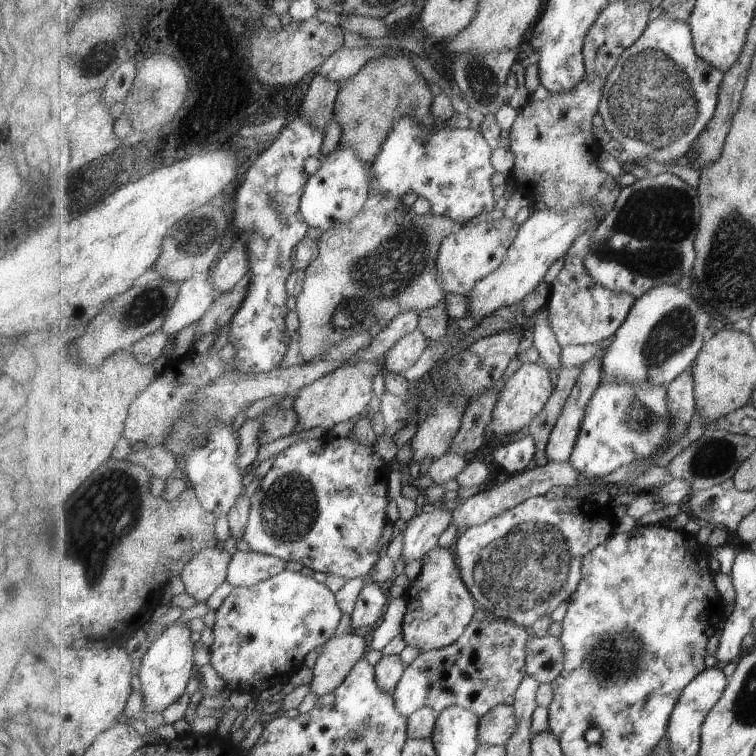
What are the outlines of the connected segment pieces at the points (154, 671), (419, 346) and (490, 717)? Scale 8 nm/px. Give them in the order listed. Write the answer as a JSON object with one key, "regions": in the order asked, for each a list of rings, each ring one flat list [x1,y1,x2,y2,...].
{"regions":[[[175,621,169,623,164,628,161,637,151,644,137,671,142,684,141,692,144,696,143,707,145,708,142,712,157,711,162,714,185,695,187,684,197,669,195,660,193,660,195,640,192,637,194,637,193,630,189,623,183,624,183,622]],[[417,328,402,340,399,340,396,346,386,355,385,368,391,373,403,375,419,361,427,348,427,338]],[[502,703,481,717,478,726,478,740,481,744,507,745,517,731,518,721,512,706]]]}

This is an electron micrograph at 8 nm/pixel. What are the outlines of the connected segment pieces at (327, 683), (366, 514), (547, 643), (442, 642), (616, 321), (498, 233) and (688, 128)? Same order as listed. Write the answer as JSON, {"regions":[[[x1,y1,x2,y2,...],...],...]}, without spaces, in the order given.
{"regions":[[[344,615,340,621,340,628,336,636,329,640,324,646,324,652,319,656,313,669,313,678,310,682,311,691,318,697,326,696,330,692,336,691,341,684,349,677,352,669,367,656,369,650,369,639,354,634,354,621,351,615]],[[349,433,344,438,323,436,302,442,296,440,284,449,262,478,259,488,250,498,252,508,244,541,251,551,264,553,288,562,297,561,314,572,343,577,371,578,381,561,378,546,388,524,388,481,393,474,390,465,371,446,364,446]],[[531,634,528,641,527,652,526,668,528,669,528,674,540,684,552,684,563,673,564,661,566,659,564,647,560,638,549,635,539,638,539,636]],[[437,546,435,549,432,549,422,559,421,572,414,580,409,582,401,598,408,605,407,615,403,618,404,638,407,645,416,647,419,652,443,649,456,643,464,635,465,628,474,620,479,608,468,586,465,585,458,564,458,557,453,546,450,548,440,548]],[[591,233,578,237,564,256,564,267,551,283,547,308,552,328,562,347,568,345,600,344,620,331,638,300,631,293,613,291,601,285,585,267,585,258,592,248]],[[505,217,499,220,487,219,477,224,465,223,441,244,437,257,437,280,447,293,469,295,477,282,495,272,505,262,519,231,520,225]],[[659,15,650,22,644,36,633,47,627,48,618,60,615,72,606,81,603,101,598,114,603,118,603,126,611,138,622,145,619,154,621,163,635,162,637,158,653,158,655,162,677,164,691,150,700,135,708,128,716,116,721,86,725,72,700,58,694,48,692,26,687,21,670,19]]]}

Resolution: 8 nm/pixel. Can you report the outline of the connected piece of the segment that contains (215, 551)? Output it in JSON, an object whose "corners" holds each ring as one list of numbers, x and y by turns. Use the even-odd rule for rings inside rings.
{"corners":[[205,548,197,554,191,563,185,566,181,580,186,593,196,602,205,603,213,592,228,581,229,564,232,556,221,548]]}

